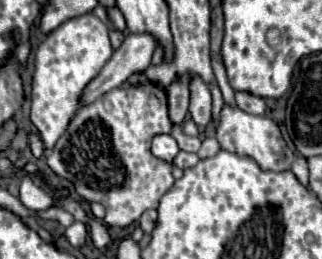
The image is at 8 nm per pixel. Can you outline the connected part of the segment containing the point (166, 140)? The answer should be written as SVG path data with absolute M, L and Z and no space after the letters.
M160 134L154 138L152 142L152 154L164 162L174 162L174 158L178 156L180 148L176 144L176 140L170 136L170 134Z

